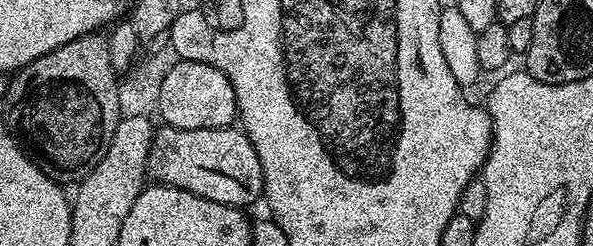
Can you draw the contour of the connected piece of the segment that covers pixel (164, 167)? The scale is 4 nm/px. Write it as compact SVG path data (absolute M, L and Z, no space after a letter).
M163 127L154 134L148 153L147 173L152 182L184 189L198 197L213 199L213 203L225 203L236 207L248 207L264 196L261 161L253 143L239 127L226 129L172 129Z

